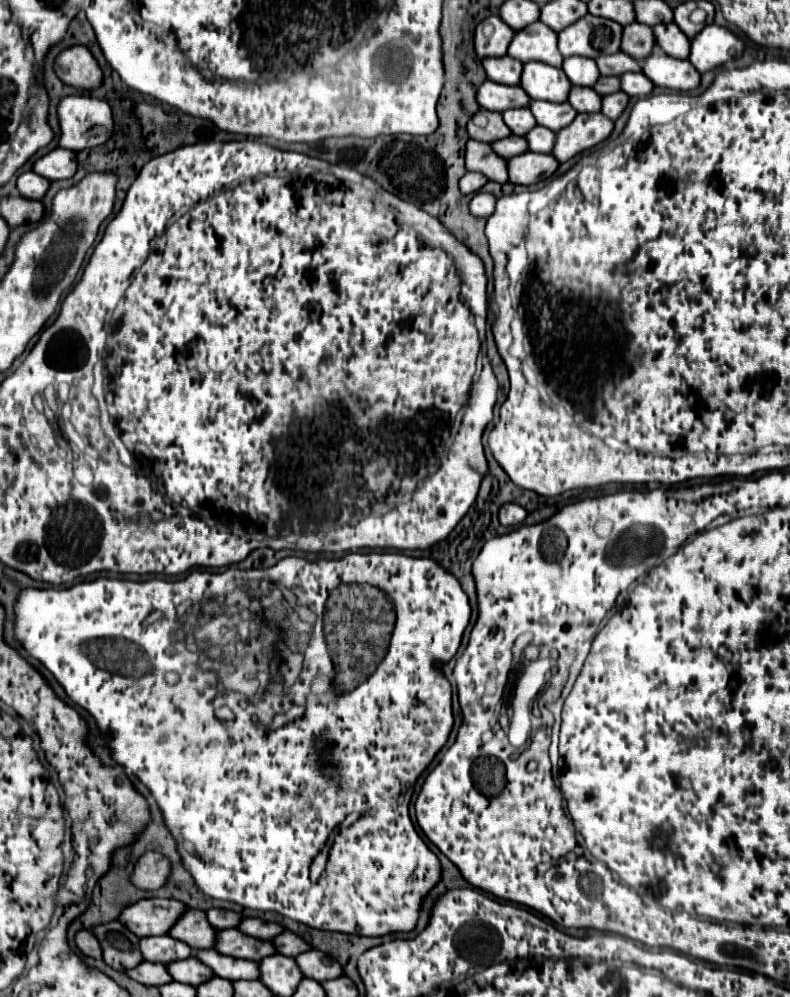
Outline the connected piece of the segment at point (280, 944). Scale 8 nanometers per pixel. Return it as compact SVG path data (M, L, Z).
M286 931L286 933L280 933L276 939L274 939L274 945L276 945L276 951L282 953L282 955L300 955L304 951L310 951L312 945L306 943L302 937L298 937L296 933L292 931Z

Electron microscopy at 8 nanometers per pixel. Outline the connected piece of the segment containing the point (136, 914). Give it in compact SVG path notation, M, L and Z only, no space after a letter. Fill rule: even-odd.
M142 899L124 909L120 923L138 937L166 935L186 909L188 907L176 899Z

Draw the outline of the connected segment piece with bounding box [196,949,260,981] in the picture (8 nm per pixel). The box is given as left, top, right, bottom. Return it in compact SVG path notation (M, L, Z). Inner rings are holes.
M202 949L196 955L202 963L206 963L208 967L212 967L214 975L230 979L230 981L238 981L238 979L258 979L260 977L260 967L256 961L248 961L248 959L236 959L236 957L228 957L222 955L216 949Z

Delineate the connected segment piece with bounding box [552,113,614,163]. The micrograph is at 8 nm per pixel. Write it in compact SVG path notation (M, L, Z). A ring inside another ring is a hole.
M578 113L578 117L564 129L556 133L556 147L554 147L554 157L564 163L582 151L602 143L614 129L614 123L604 117L602 113Z

